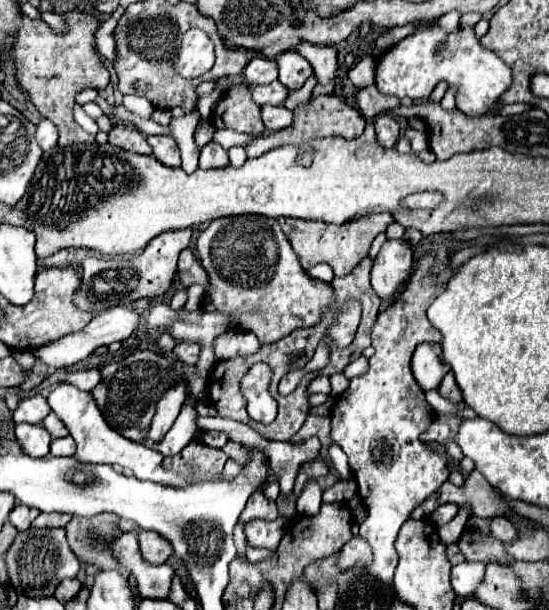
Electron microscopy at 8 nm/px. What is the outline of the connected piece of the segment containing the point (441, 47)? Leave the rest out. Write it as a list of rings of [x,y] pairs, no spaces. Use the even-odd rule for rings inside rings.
[[[438,21],[426,23],[416,33],[404,37],[400,43],[378,55],[376,87],[384,95],[424,101],[440,81],[456,89],[458,111],[468,117],[482,117],[492,111],[500,95],[512,85],[512,69],[496,53],[482,47],[474,35],[474,27],[460,25],[456,31],[446,33]]]

